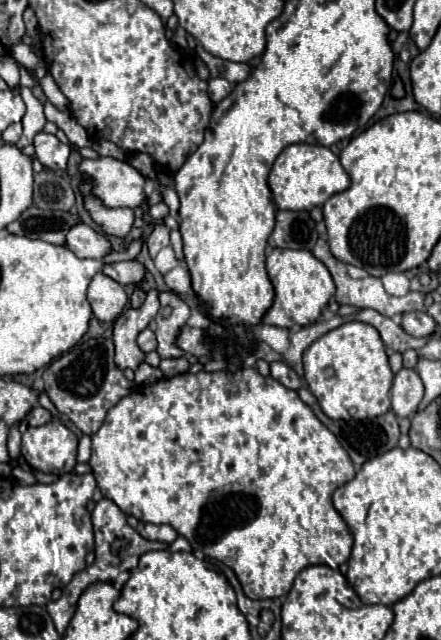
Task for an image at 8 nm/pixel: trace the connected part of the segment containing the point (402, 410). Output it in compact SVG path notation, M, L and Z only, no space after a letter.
M402 368L392 382L392 410L398 418L406 418L412 416L422 400L424 394L424 386L420 376L416 374L416 370L408 370Z

